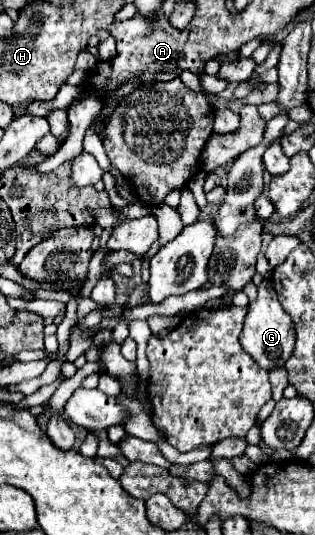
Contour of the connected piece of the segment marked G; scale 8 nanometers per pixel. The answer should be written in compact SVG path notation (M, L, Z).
M264 280L258 286L258 298L248 304L248 314L244 318L244 328L240 332L240 344L258 362L260 368L272 370L272 368L284 366L284 362L288 360L288 356L294 350L294 340L296 340L296 336L294 336L292 318L280 306L270 280Z

